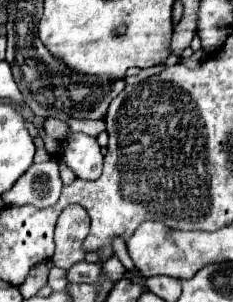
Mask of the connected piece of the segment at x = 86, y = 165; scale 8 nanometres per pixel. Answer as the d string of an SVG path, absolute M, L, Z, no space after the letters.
M68 129L60 139L58 139L58 153L54 155L54 159L58 163L64 163L68 169L72 169L80 179L96 179L102 173L102 153L100 153L100 145L96 141L96 137L78 133Z

